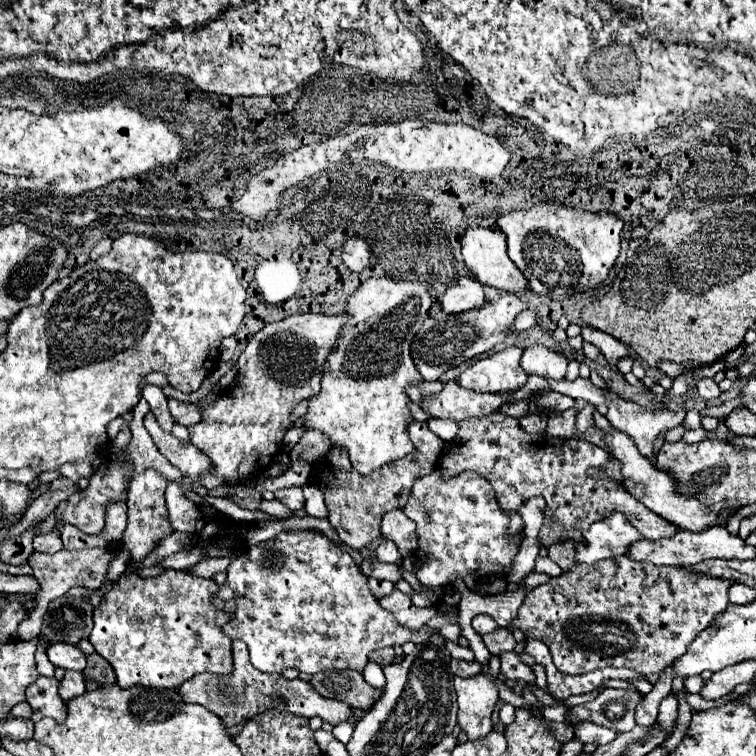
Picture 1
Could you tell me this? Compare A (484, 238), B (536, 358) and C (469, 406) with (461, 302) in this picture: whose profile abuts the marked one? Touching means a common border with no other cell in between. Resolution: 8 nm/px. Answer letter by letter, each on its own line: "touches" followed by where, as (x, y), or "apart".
A: touches (477, 279)
B: apart
C: apart

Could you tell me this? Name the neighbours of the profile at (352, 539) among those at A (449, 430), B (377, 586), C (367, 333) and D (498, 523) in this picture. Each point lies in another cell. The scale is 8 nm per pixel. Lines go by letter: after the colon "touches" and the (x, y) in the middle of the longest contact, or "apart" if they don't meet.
A: touches (435, 433)
B: apart
C: touches (394, 459)
D: touches (413, 484)

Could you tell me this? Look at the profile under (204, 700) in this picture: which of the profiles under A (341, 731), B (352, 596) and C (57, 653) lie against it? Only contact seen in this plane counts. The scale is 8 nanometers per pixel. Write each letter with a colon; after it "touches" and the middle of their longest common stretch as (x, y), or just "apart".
A: touches (341, 721)
B: touches (251, 662)
C: apart

